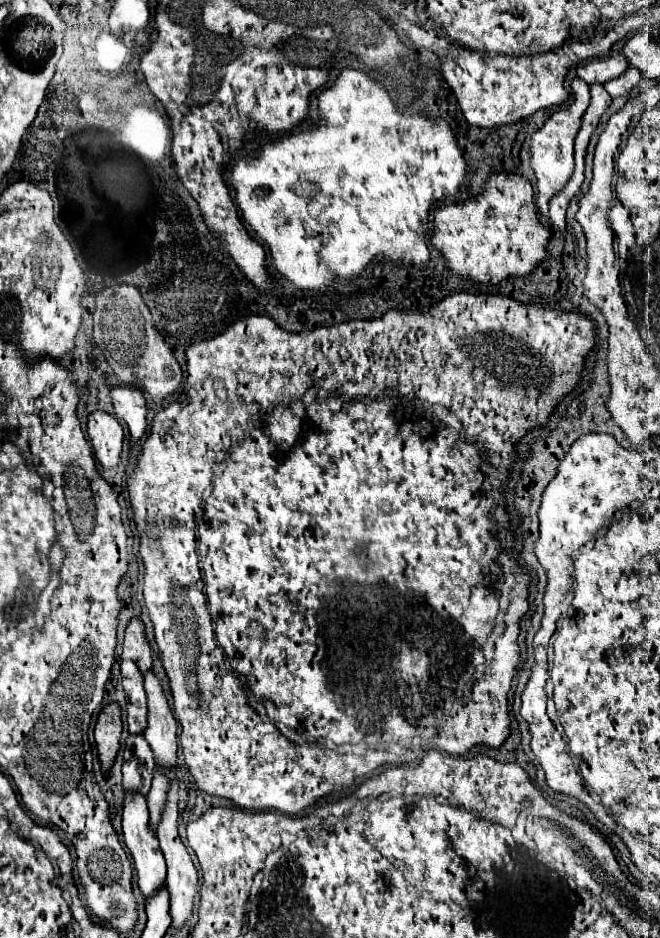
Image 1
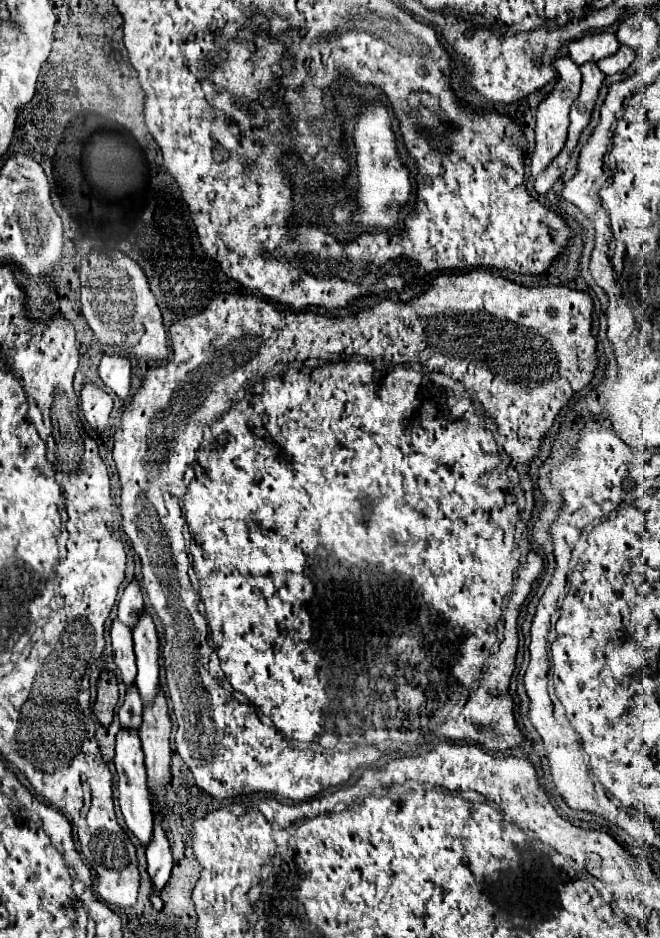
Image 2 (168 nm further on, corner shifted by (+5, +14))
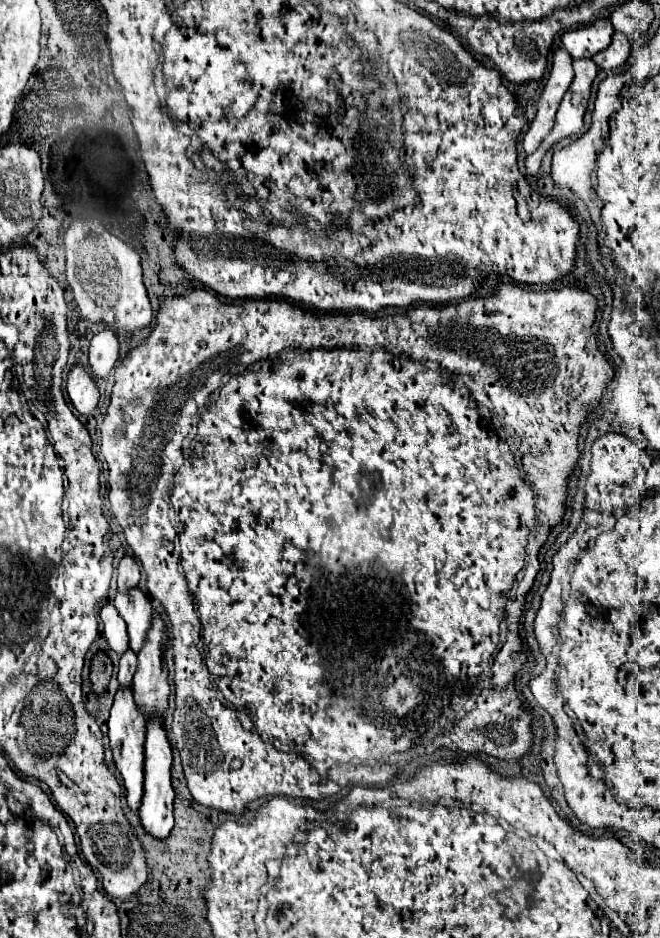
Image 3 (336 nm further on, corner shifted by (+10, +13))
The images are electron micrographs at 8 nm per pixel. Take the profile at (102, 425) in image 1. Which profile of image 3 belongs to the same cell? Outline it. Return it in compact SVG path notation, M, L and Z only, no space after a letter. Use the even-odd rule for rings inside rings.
M81 363L73 365L67 373L67 395L73 407L83 415L91 415L99 403L99 389Z

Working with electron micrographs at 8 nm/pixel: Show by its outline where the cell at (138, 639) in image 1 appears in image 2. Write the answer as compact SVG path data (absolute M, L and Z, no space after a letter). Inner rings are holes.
M132 580L128 584L128 588L124 590L120 604L118 604L118 620L122 624L126 624L128 628L136 626L136 620L142 616L144 612L144 600L142 600L142 592L136 580Z

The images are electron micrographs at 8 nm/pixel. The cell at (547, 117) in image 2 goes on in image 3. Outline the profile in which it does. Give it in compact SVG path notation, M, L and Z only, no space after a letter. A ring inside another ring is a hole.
M559 47L555 51L547 85L537 103L537 115L535 115L533 123L529 125L527 133L523 135L523 149L527 153L533 153L539 147L539 143L543 141L543 137L551 131L551 127L555 123L555 113L559 109L559 103L573 81L571 61L573 61L571 55L563 47Z

